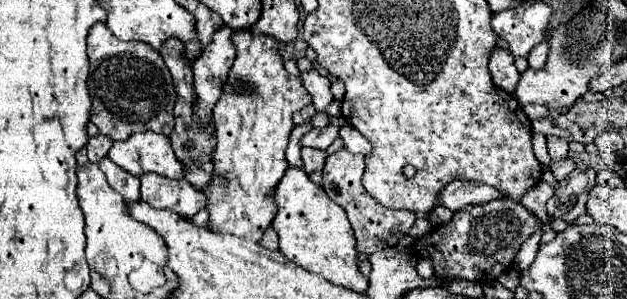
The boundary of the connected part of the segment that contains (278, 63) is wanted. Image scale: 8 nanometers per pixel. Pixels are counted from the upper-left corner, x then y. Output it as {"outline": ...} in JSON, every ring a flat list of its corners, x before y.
{"outline":[[239,30,233,34,233,44,237,50,237,58,235,64,229,72,229,82,237,84,239,78,241,82,249,82,253,86,249,86,243,94,243,90,235,90,235,86,225,86,223,96,219,98,219,102,213,108,213,120,215,120,215,128,217,128,217,148,213,152,213,178,209,182,209,194,207,194,207,212,209,212,209,230,213,232,229,232,233,236,241,236,253,242,259,242,263,232,271,226,275,214,277,214,277,206,273,202,273,190,277,186,277,182,283,178,285,170,289,168,287,160,285,160,285,148,287,148,287,140,289,134,293,130,293,122,291,116,293,112,305,108,307,104,311,104,311,96,305,90,303,82,297,76,291,76,285,68,283,68,283,60,281,54,277,50,277,40,271,36,259,36,253,38,253,34,249,30]]}

